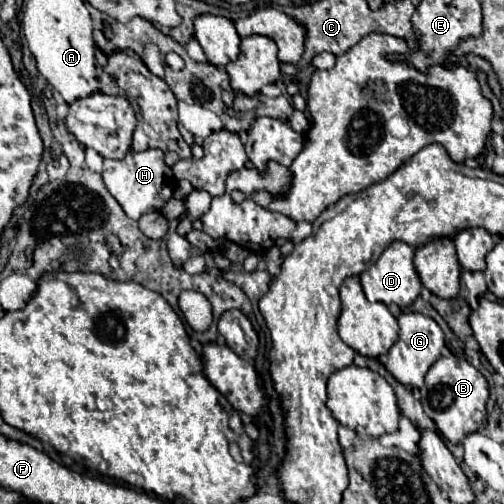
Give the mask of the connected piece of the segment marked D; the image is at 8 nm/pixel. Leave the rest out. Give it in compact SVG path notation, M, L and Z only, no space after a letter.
M399 240L393 242L393 244L389 244L389 246L383 250L383 254L379 256L379 260L377 260L373 266L369 266L369 268L359 276L367 300L369 300L369 302L383 302L383 304L387 304L387 306L389 306L389 304L397 304L397 306L401 306L401 308L411 306L411 304L415 302L415 298L419 296L421 288L423 288L421 278L419 278L419 274L417 274L415 266L413 266L413 256L415 256L415 252L413 252L413 248L411 248L409 244L399 242Z

